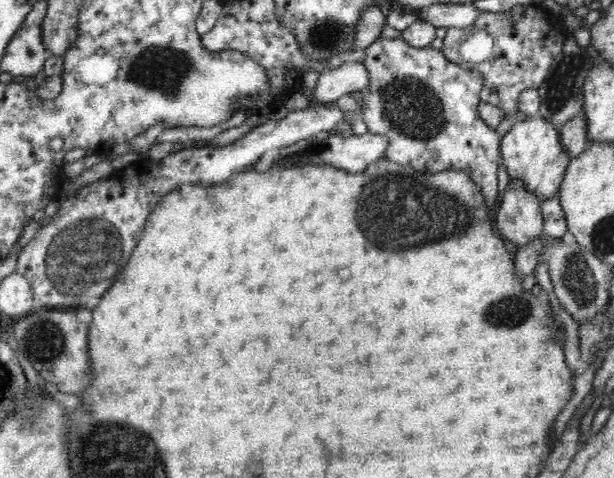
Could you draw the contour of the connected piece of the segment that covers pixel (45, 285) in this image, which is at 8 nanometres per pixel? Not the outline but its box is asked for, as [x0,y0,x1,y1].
[16,103,344,309]

